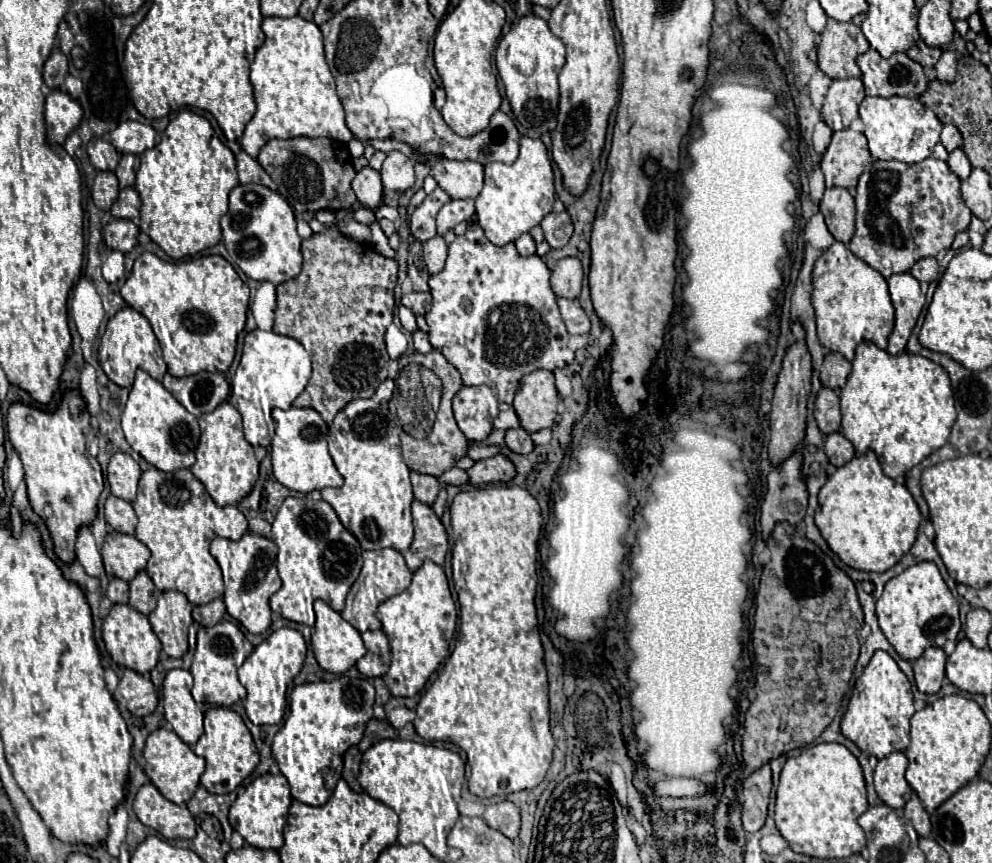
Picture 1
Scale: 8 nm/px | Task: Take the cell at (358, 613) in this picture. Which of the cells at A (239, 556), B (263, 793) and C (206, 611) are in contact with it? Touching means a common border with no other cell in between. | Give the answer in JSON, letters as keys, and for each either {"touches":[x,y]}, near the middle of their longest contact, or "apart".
{"A":"apart","B":"apart","C":"apart"}

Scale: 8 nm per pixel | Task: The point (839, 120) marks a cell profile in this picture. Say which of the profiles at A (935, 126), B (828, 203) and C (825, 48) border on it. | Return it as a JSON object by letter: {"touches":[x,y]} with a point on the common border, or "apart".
{"A":{"touches":[859,106]},"B":"apart","C":{"touches":[846,77]}}

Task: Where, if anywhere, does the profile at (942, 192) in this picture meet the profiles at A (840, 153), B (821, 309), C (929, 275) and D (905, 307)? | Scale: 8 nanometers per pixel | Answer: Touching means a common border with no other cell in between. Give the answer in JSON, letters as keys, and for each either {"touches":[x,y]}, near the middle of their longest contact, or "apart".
{"A":{"touches":[861,174]},"B":{"touches":[865,262]},"C":{"touches":[920,259]},"D":{"touches":[898,273]}}

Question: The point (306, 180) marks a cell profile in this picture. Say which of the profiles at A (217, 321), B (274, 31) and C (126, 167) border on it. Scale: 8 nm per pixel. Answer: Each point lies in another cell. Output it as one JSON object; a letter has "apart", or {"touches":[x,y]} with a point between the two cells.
{"A":"apart","B":{"touches":[299,136]},"C":"apart"}

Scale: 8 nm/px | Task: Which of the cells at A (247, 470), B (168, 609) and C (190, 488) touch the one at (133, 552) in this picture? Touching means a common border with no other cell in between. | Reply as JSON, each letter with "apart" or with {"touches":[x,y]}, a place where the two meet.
{"A":"apart","B":"apart","C":{"touches":[147,547]}}

